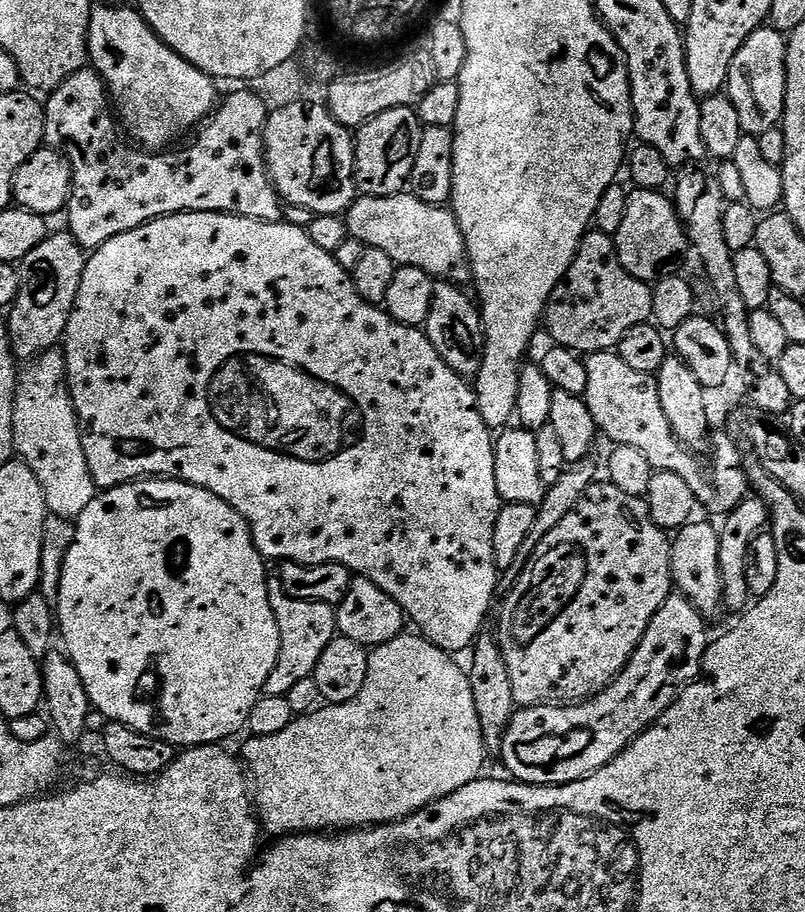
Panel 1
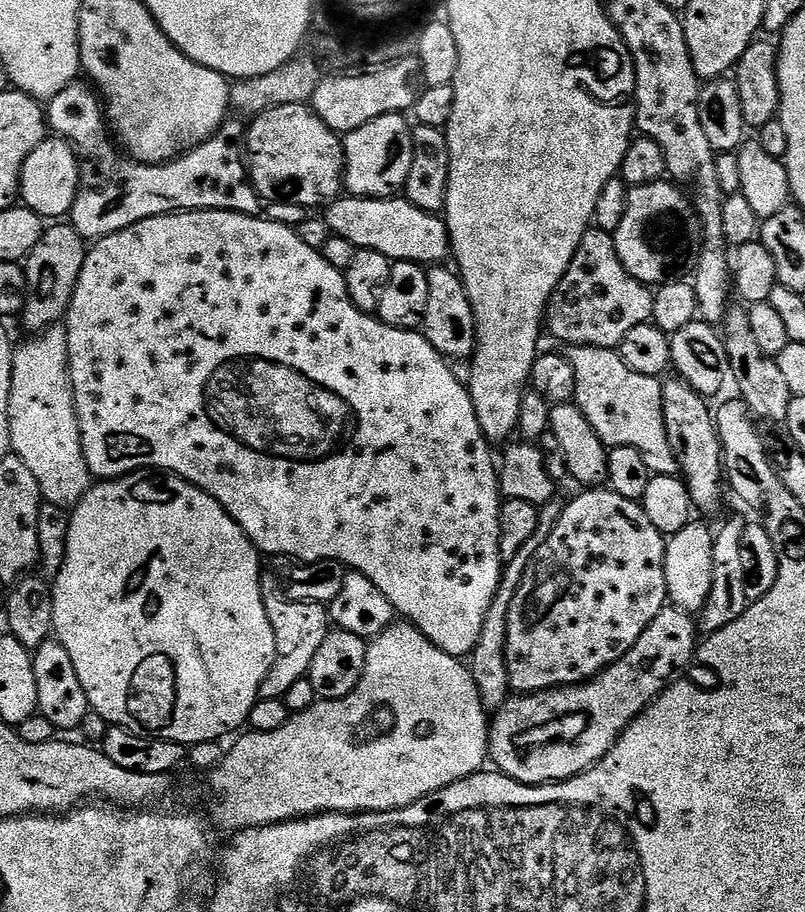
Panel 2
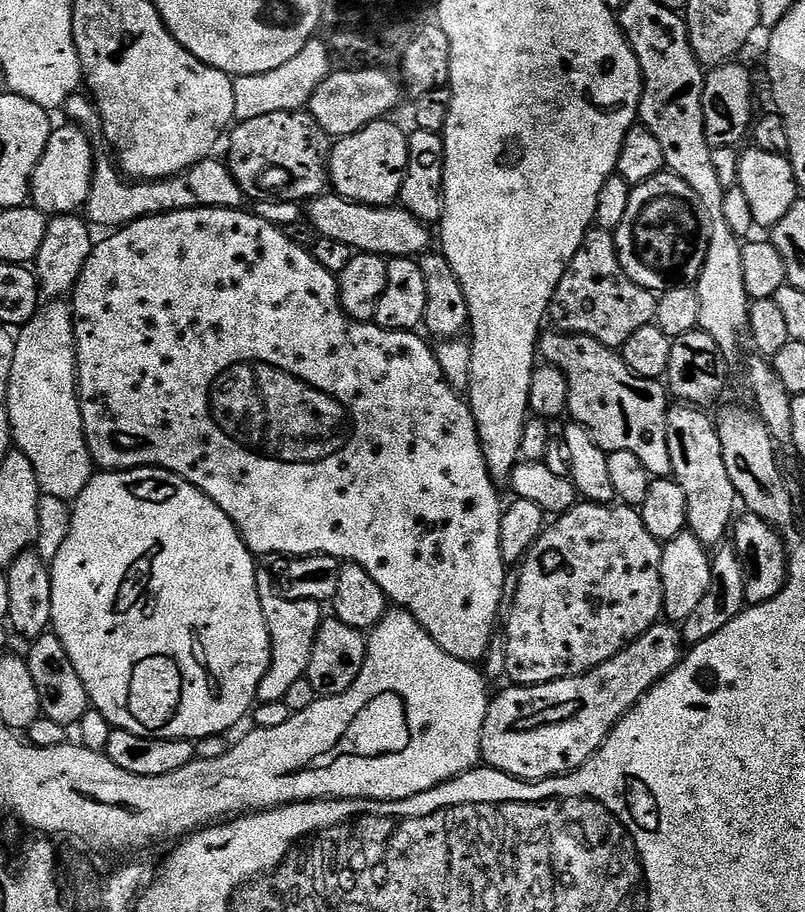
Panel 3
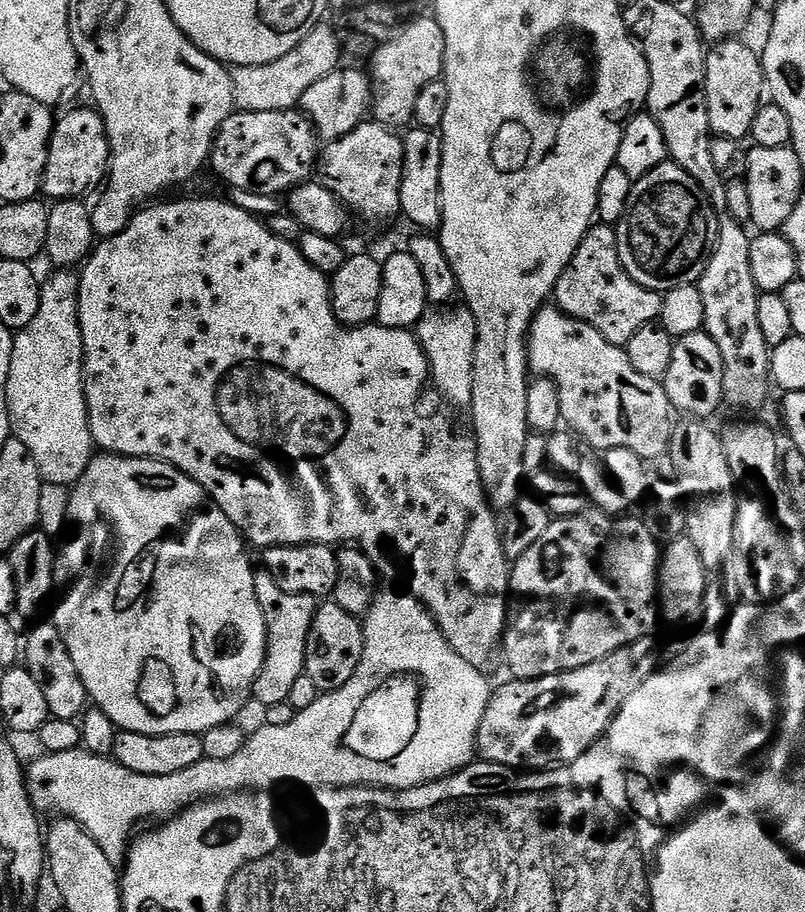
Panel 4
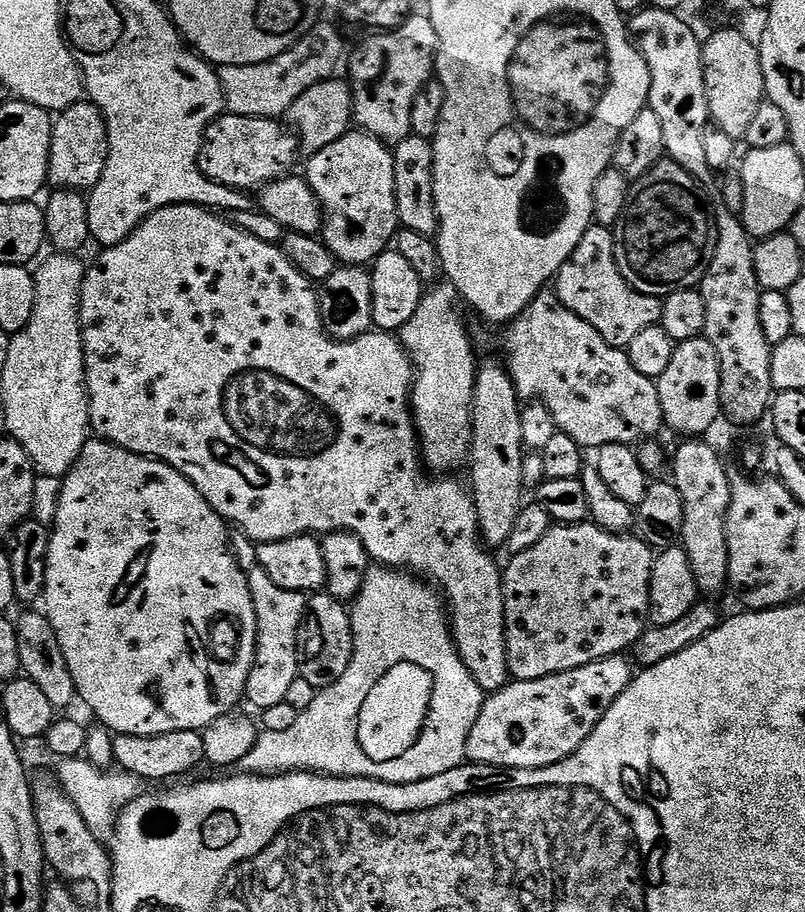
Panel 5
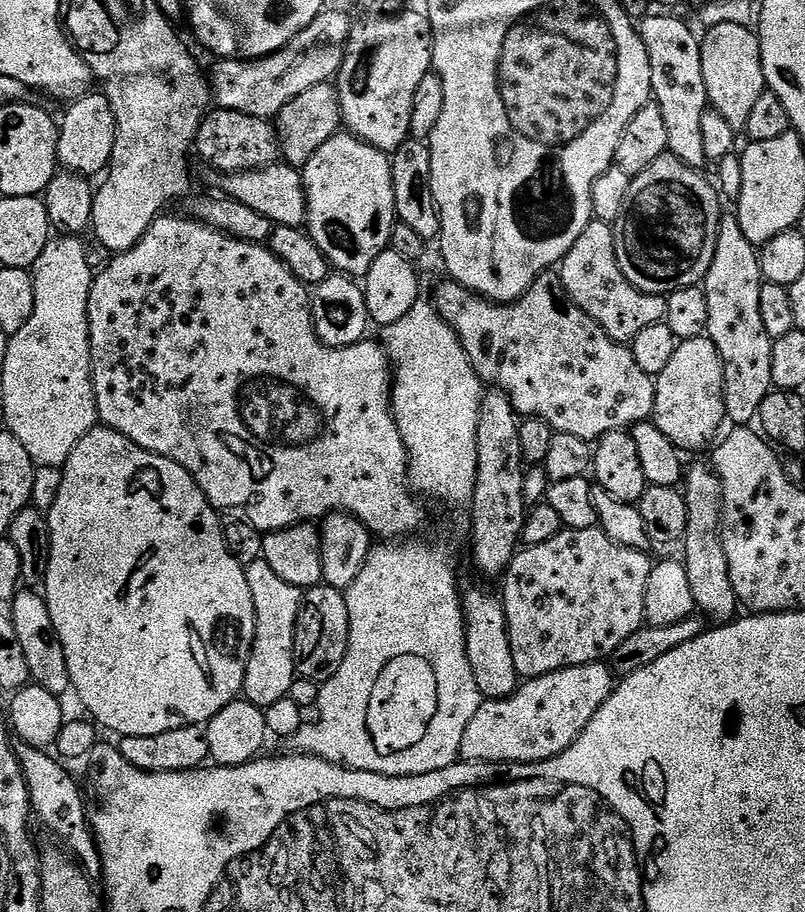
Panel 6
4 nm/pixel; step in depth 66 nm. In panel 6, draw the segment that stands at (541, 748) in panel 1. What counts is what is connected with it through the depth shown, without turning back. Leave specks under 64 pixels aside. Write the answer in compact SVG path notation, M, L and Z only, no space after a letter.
M607 663L583 664L525 679L505 700L484 700L478 714L470 718L466 734L462 734L460 760L482 764L539 764L562 754L579 738L582 730L588 729L590 718L594 718L606 701L611 700L612 680L614 673Z

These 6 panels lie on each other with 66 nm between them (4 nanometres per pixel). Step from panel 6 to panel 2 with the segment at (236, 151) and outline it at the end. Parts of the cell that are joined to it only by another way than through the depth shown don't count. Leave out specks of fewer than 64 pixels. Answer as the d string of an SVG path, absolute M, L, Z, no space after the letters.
M308 104L274 106L255 117L246 128L246 163L264 202L285 200L316 210L339 200L345 191L344 141Z

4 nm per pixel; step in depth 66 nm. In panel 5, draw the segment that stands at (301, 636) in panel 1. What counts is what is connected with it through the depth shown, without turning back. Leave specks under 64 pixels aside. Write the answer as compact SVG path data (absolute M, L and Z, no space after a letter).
M252 566L252 569L249 567L246 575L250 586L250 598L254 602L254 614L256 615L256 653L254 654L252 669L246 678L244 700L247 703L252 703L257 710L263 710L284 703L290 685L300 675L299 636L300 626L304 620L306 596L303 592L282 590L282 586L278 586L278 582L272 581L270 574L266 574L266 570L262 570L259 566Z

